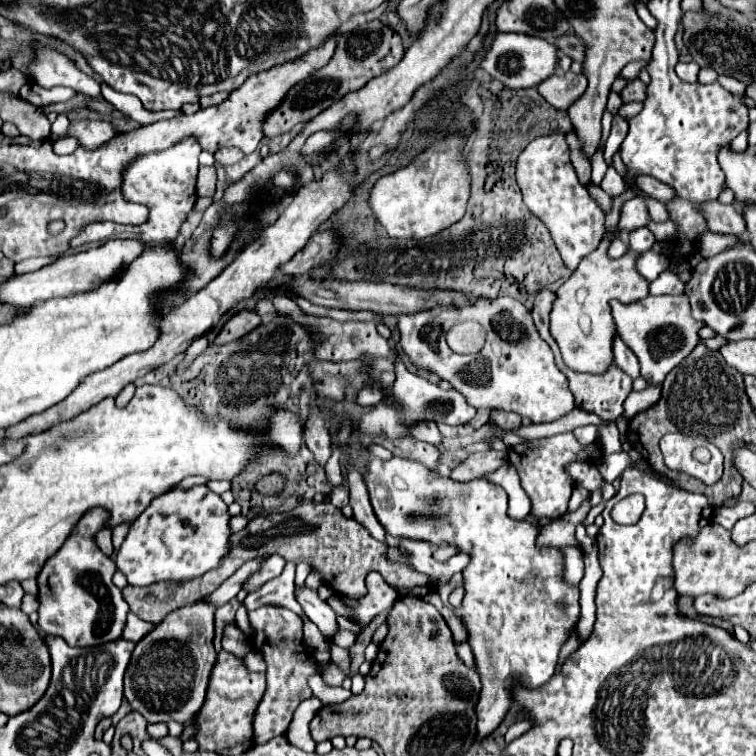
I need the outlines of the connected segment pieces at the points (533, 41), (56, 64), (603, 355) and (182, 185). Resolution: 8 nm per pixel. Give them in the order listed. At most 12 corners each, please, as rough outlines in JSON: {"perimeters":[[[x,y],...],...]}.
{"perimeters":[[[495,34],[481,68],[509,88],[555,74],[557,48]],[[37,50],[29,68],[43,88],[69,86],[91,98],[99,84],[67,56]],[[603,238],[557,290],[551,336],[571,370],[615,362],[611,300],[649,282],[637,252],[611,260]],[[183,138],[123,168],[121,194],[141,226],[91,222],[69,246],[133,232],[175,240],[197,194],[201,146]]]}

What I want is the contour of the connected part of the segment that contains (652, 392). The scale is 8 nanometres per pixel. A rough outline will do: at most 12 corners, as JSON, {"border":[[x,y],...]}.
{"border":[[661,386],[631,392],[623,404],[633,418],[651,408],[661,396]]}

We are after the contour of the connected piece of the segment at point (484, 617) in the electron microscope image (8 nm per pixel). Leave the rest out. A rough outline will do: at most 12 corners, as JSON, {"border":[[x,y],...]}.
{"border":[[371,458],[395,538],[469,554],[476,739],[549,682],[578,586],[507,492]]}

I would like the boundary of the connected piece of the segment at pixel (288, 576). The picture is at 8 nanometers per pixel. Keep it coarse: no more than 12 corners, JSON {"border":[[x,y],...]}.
{"border":[[295,564],[251,592],[243,604],[281,606],[301,614],[293,596]]}

